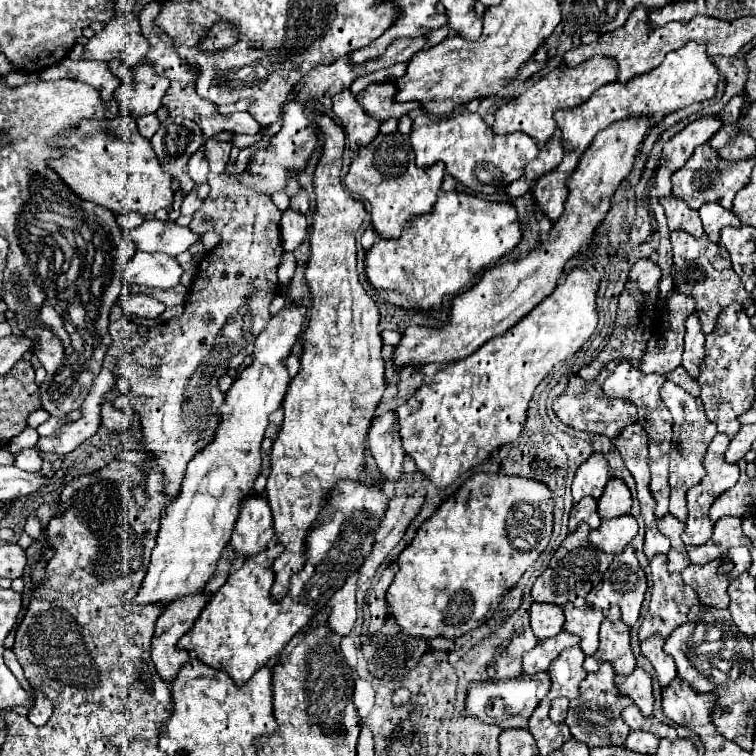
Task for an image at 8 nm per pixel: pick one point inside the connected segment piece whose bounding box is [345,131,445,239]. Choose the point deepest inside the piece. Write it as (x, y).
(385, 173)

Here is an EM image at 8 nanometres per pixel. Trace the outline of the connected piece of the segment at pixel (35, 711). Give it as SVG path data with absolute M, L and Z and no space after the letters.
M35 697L35 707L29 711L29 721L37 727L45 725L53 715L53 703L47 697Z

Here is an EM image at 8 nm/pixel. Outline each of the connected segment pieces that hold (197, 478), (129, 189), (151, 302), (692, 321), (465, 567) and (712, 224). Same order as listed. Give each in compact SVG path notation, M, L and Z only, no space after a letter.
M299 303L287 305L277 315L273 315L269 325L257 335L253 363L241 371L241 375L233 381L231 389L225 393L225 403L221 405L221 423L219 423L217 437L203 451L199 451L199 455L195 455L195 459L191 459L191 463L187 465L187 471L185 471L185 479L183 479L179 497L165 509L165 517L161 517L157 545L151 553L151 563L149 563L147 575L141 583L141 589L135 595L135 599L131 601L133 605L167 607L169 603L173 603L175 599L179 599L183 595L201 593L205 589L205 585L209 583L211 575L215 573L219 555L227 547L231 531L239 517L237 513L241 507L241 499L245 499L251 493L253 479L257 479L257 475L261 471L261 441L263 441L263 433L269 423L267 417L271 411L281 407L285 391L289 387L291 377L289 377L285 359L289 357L289 353L297 341L303 319L305 319L305 307L301 307Z
M123 115L113 119L83 119L77 127L57 135L53 143L63 149L63 155L47 165L59 173L77 197L107 207L115 215L147 215L171 207L171 177L163 173L151 143L139 135L135 119Z
M129 293L123 301L121 301L125 313L129 315L137 315L137 317L145 317L145 319L155 319L165 311L165 305L157 299L153 299L151 295L145 293Z
M697 313L689 315L687 319L687 333L685 333L685 351L683 351L683 367L691 377L699 377L699 365L705 355L705 335L701 331L701 323Z
M477 473L419 527L415 539L397 559L397 575L387 589L387 607L401 633L415 639L459 639L491 619L503 601L503 595L521 579L521 575L539 559L549 543L553 527L551 491L535 481L503 473Z
M705 203L699 209L699 215L701 215L701 221L703 221L705 233L713 243L719 243L719 233L721 233L723 227L729 227L729 225L739 227L741 225L737 215L733 215L731 211L719 207L717 203Z

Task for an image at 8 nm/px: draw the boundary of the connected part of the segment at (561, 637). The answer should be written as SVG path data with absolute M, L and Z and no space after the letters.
M561 631L559 635L551 639L543 639L537 643L535 649L531 649L527 655L523 655L523 671L525 673L539 673L547 671L551 661L567 647L579 645L579 637L571 635L567 631Z

